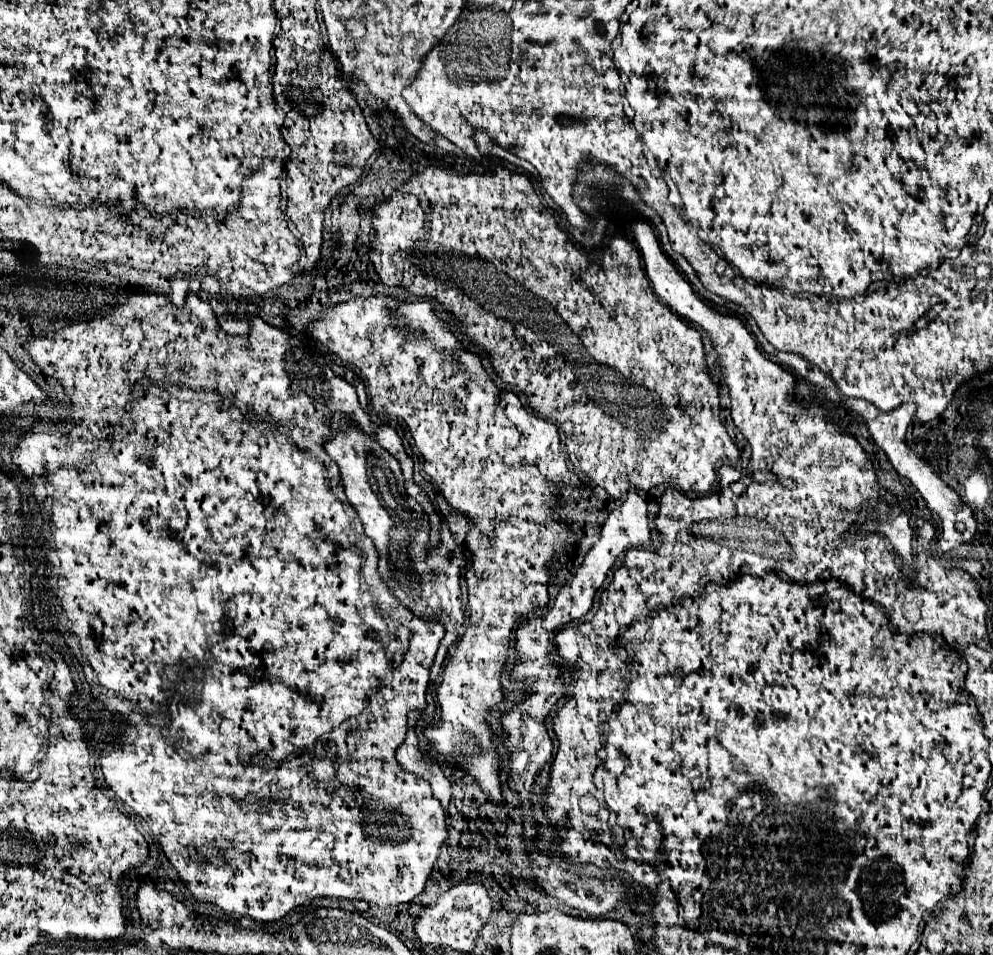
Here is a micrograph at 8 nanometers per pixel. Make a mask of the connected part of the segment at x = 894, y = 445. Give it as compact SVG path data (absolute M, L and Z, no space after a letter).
M900 405L898 409L890 411L890 423L880 423L880 427L876 427L876 425L872 427L872 437L878 443L878 447L886 451L886 455L888 455L890 463L894 465L894 469L898 471L898 475L910 479L912 485L924 497L928 509L940 515L940 519L942 519L942 535L940 535L940 541L938 543L940 543L940 549L942 551L950 551L950 549L954 549L958 545L964 545L964 543L972 541L972 537L976 533L976 521L972 517L970 507L960 501L958 493L954 489L950 489L940 479L940 475L930 467L930 463L926 459L922 459L918 453L914 453L906 445L906 431L908 431L908 425L910 425L914 413L916 413L916 405Z

